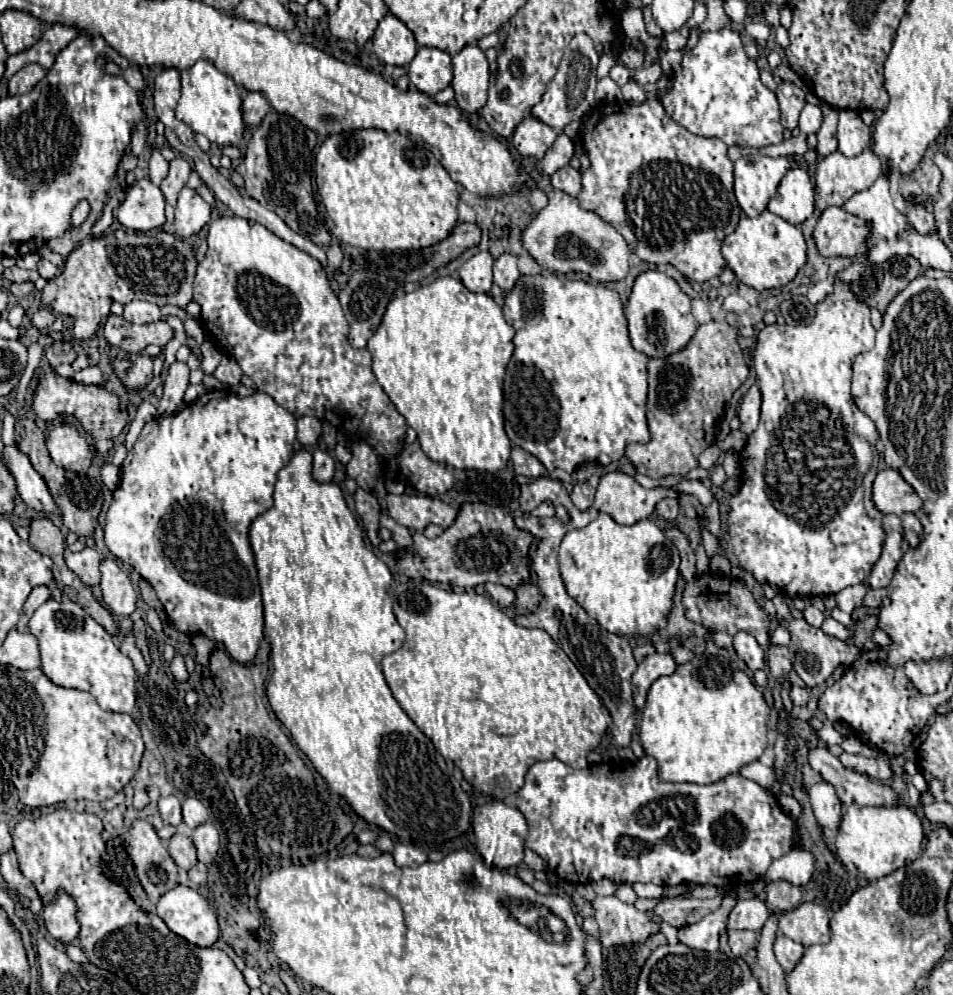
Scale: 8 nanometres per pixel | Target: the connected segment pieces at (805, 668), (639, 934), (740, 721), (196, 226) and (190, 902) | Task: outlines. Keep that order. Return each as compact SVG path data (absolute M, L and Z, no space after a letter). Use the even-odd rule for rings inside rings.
M791 619L791 621L783 621L783 627L789 631L791 635L791 657L793 657L793 669L797 671L797 675L805 681L805 685L809 689L813 689L815 685L819 685L819 673L821 673L821 683L835 671L837 665L845 663L851 665L855 659L859 659L859 649L851 647L843 641L839 641L837 637L829 637L825 635L821 629L811 627L805 619Z
M597 897L593 901L595 919L599 923L601 946L636 944L657 933L659 927L649 919L649 913L637 911L613 897Z
M695 655L691 663L679 665L673 675L659 677L651 685L639 721L639 741L645 753L655 757L661 781L705 785L739 773L743 765L761 757L767 747L767 719L769 707L761 691L757 691L753 681L741 669L733 667L723 655Z
M183 187L175 207L175 235L187 239L203 229L211 219L211 205L207 205L193 189Z
M177 885L157 901L157 915L179 937L197 947L211 947L219 937L217 913L191 887Z

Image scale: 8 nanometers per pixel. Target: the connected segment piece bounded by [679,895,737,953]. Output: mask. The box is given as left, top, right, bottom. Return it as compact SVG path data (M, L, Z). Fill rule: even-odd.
M725 895L721 901L721 907L717 911L709 913L699 923L679 929L679 941L693 947L693 949L701 949L701 951L709 951L709 953L717 951L719 949L719 935L721 935L721 931L725 931L729 911L735 905L737 905L737 899L731 895Z

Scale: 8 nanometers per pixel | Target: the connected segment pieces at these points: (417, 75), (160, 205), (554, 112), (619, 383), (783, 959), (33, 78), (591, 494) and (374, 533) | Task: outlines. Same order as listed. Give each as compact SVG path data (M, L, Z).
M419 47L409 65L409 81L431 97L451 83L451 73L451 55L435 47Z
M139 179L119 207L117 219L121 225L135 231L149 231L165 223L165 197L149 179Z
M585 33L575 35L571 39L571 43L567 45L567 49L563 53L563 59L559 63L559 69L557 69L555 77L549 81L545 95L531 109L533 117L537 117L539 121L547 123L555 131L561 131L571 121L583 121L585 115L597 105L597 99L595 99L595 81L597 81L595 71L597 71L597 63L599 63L599 55L595 51L595 45L593 45L591 37L587 37Z
M539 273L531 277L521 277L515 287L507 293L505 297L505 307L503 307L505 321L515 329L515 351L513 357L507 365L507 375L505 375L505 387L503 387L503 415L505 415L505 433L511 441L511 445L517 445L525 449L527 453L535 455L547 471L553 469L563 469L567 473L573 473L577 465L581 463L601 463L609 465L619 461L625 455L625 447L629 443L647 443L649 441L649 429L647 429L647 419L645 419L645 401L647 401L647 357L639 351L633 349L629 335L627 335L627 319L623 315L623 303L619 295L603 285L593 285L587 281L575 281L567 279L565 275L553 275L553 273Z
M781 933L777 935L777 939L775 939L775 957L777 957L779 965L781 965L785 971L791 971L791 969L795 967L795 963L801 959L803 951L805 951L803 945L791 941L789 937L785 937L785 935L781 935Z
M29 63L25 65L21 71L17 71L11 81L9 81L9 93L11 95L21 95L21 93L27 93L35 87L37 81L41 81L45 77L45 69L37 63Z
M588 482L578 483L573 486L573 491L571 491L571 501L577 509L585 511L592 507L594 502L596 489L591 487Z
M357 489L355 491L355 505L357 505L357 513L359 513L359 517L365 525L365 531L367 531L371 545L373 547L381 545L381 537L379 537L381 523L379 523L379 503L377 503L377 499L369 491Z

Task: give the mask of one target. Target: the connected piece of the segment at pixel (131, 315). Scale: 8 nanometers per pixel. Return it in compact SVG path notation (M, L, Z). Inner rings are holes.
M131 301L131 303L125 305L123 319L125 321L131 321L131 323L137 323L137 325L141 325L141 323L153 323L153 321L159 321L161 319L161 311L153 303Z

